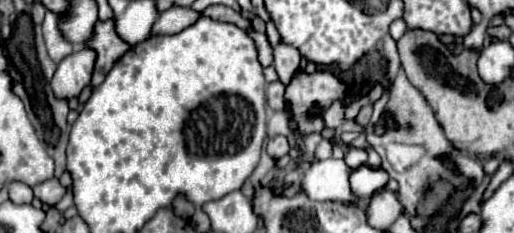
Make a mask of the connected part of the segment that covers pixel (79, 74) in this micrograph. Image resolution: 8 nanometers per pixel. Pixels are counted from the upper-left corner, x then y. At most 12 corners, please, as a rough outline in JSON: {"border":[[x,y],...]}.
{"border":[[96,54],[66,56],[52,76],[60,100],[78,98],[90,84]]}

